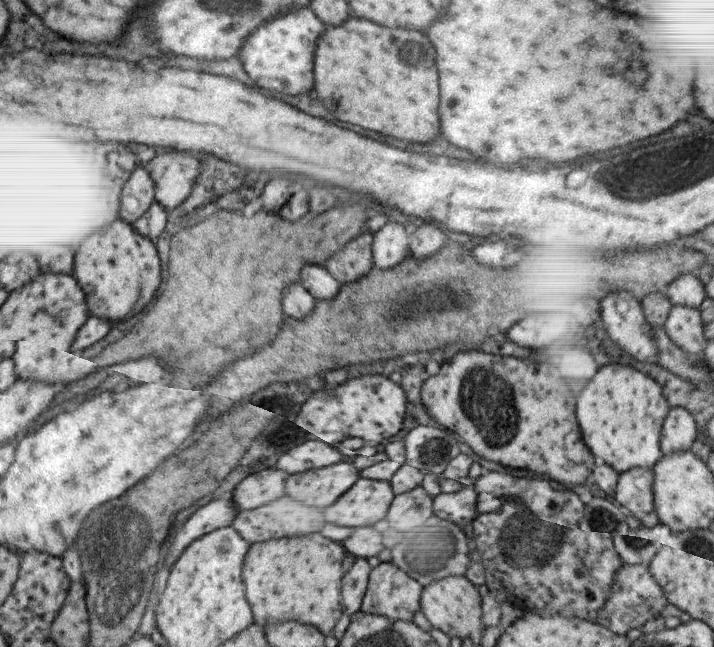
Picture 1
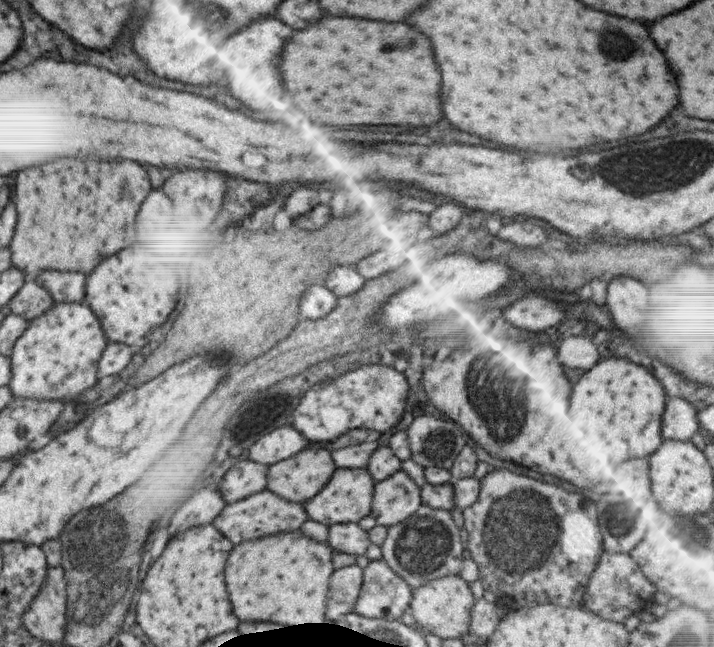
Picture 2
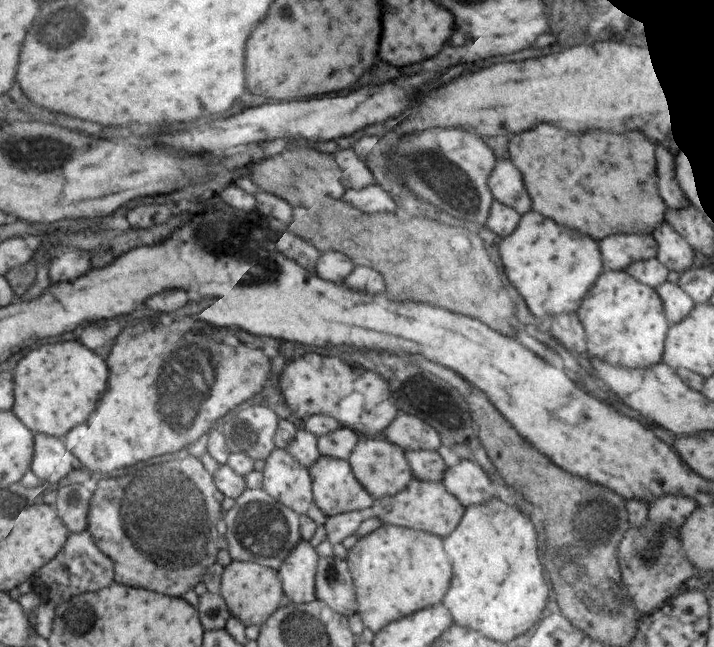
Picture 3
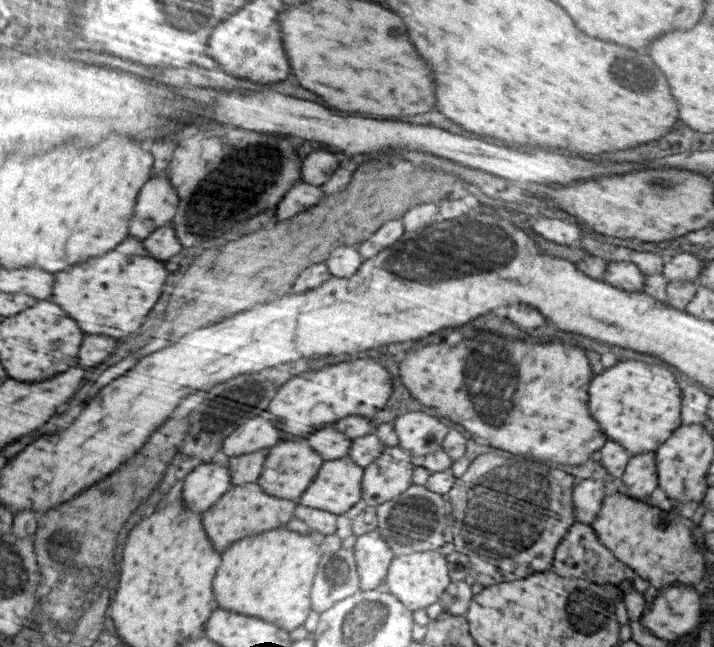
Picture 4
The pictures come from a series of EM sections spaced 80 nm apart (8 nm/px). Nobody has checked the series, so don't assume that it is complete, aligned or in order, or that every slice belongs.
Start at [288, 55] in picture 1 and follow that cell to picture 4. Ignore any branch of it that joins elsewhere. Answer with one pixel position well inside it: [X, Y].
[247, 45]

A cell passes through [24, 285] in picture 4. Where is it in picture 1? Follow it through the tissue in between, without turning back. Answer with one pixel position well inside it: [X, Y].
[53, 259]

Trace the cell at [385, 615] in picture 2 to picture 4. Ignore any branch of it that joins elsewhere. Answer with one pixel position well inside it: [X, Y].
[373, 556]

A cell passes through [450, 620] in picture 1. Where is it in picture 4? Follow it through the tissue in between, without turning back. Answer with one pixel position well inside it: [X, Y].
[418, 579]

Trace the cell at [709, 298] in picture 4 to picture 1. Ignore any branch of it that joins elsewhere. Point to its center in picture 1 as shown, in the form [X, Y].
[683, 326]

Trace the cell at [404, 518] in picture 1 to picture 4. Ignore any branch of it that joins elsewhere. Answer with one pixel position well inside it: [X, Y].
[387, 477]

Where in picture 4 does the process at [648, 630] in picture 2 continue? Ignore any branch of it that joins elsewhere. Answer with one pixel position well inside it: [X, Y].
[676, 611]

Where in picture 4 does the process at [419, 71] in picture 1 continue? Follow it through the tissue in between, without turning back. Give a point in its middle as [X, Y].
[351, 54]

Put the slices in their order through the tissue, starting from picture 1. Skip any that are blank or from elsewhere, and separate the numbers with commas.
1, 2, 3, 4

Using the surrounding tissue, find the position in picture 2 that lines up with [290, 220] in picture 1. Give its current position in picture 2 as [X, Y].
[320, 232]

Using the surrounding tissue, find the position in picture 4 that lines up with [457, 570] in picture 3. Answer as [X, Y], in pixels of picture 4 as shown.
[207, 582]

